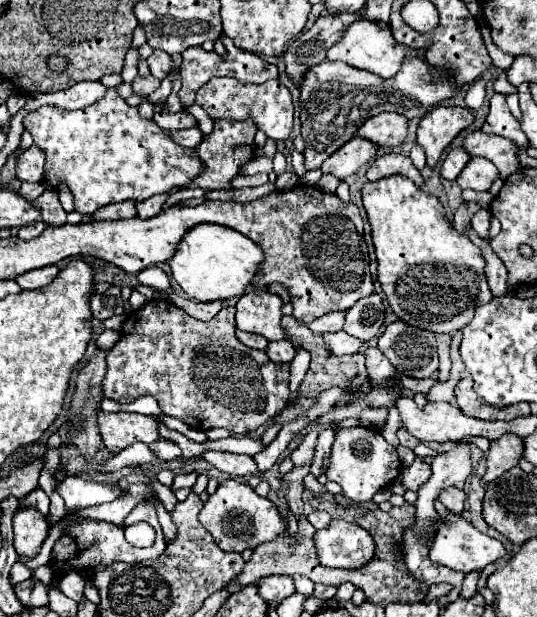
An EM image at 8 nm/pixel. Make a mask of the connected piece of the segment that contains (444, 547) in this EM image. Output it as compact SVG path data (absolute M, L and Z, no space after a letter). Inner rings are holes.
M438 499L434 502L434 507L438 514L442 516L440 521L440 529L430 545L430 559L434 563L440 563L444 567L450 567L454 571L462 571L464 575L470 571L482 571L488 563L494 563L498 559L502 559L506 555L506 549L500 541L490 539L488 535L480 533L476 527L472 527L472 523L468 523L466 519L458 519L456 515L448 510ZM447 516L454 519L448 523Z

